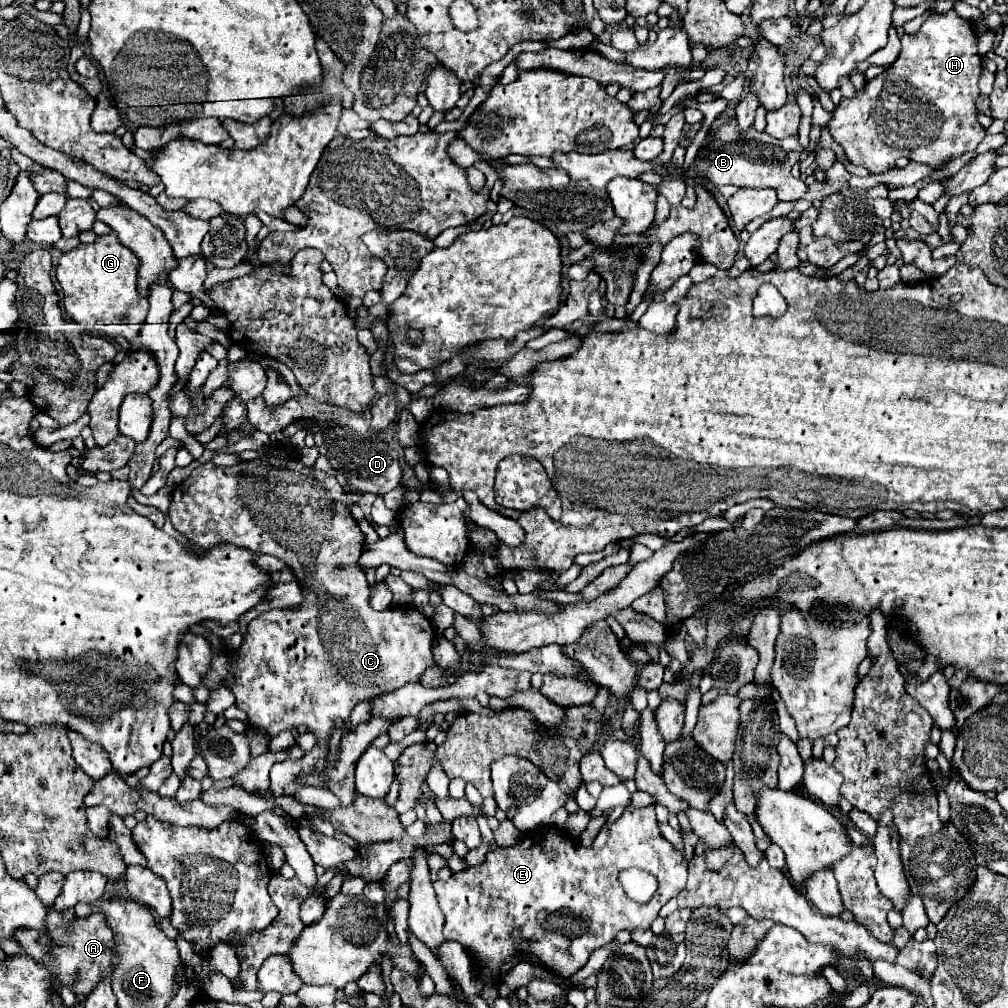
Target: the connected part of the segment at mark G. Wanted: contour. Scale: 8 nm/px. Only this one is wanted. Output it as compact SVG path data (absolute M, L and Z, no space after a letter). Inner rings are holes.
M114 231L108 235L96 237L94 243L80 243L78 247L62 253L62 257L58 259L58 265L56 265L56 279L62 285L64 307L66 307L68 315L76 323L84 323L90 329L96 323L106 323L106 325L144 323L146 313L148 313L148 297L138 291L138 267L140 267L140 259L136 259L136 255L118 241Z

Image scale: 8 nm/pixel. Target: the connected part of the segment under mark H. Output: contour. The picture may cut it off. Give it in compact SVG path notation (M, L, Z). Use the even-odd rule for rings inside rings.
M954 9L948 13L932 13L922 27L914 33L914 35L904 35L902 37L902 51L898 55L898 59L878 77L866 81L866 85L862 87L862 91L858 91L852 99L842 99L840 105L834 111L834 117L830 121L830 133L834 137L836 143L840 143L846 151L846 157L850 159L850 163L854 165L864 165L868 171L872 173L884 173L888 169L892 169L896 165L896 161L900 157L904 157L904 149L910 149L908 157L910 161L918 161L918 163L928 163L928 165L938 165L946 159L955 159L966 152L976 150L980 139L984 139L986 131L984 127L978 123L978 107L976 107L976 99L978 99L978 79L980 79L980 71L982 71L982 57L978 55L978 35L974 31L974 25L970 19L962 19Z

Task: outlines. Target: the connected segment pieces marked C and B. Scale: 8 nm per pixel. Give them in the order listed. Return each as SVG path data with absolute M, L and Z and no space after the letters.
M280 449L280 455L240 461L232 467L204 463L172 493L168 517L174 529L194 545L210 549L226 541L254 553L274 555L298 575L298 583L304 589L302 609L272 609L250 621L246 639L230 663L228 657L214 653L212 671L204 681L212 691L218 687L218 677L224 679L236 695L236 707L248 715L248 723L252 723L254 729L266 731L270 737L280 731L300 733L298 729L304 727L316 735L316 745L320 745L328 741L330 731L336 729L334 721L348 719L360 701L372 701L408 683L420 683L422 673L436 665L432 653L434 627L426 615L414 607L374 611L368 603L370 589L366 575L356 565L364 549L364 533L350 513L352 503L358 503L362 493L364 491L356 489L344 491L344 487L328 475L320 475L320 483L314 479L310 485L310 467L306 467L294 451L286 449Z
M736 117L722 121L718 129L708 133L710 141L700 149L700 155L692 167L680 171L682 181L708 181L712 185L736 185L736 187L772 187L778 191L780 201L798 201L806 195L808 187L802 179L794 179L792 165L798 163L804 151L798 135L786 139L774 139L768 133L760 133L754 127L742 131Z

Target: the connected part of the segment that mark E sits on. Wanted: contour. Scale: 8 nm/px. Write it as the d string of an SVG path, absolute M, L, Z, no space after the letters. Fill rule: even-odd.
M648 805L624 811L622 817L610 825L610 837L600 851L576 847L564 831L546 825L526 833L526 837L514 847L498 847L486 857L484 863L454 873L448 881L438 879L434 883L434 891L442 913L446 915L444 939L462 943L472 955L474 969L480 973L496 979L502 975L502 965L518 957L528 957L558 975L574 975L588 963L592 951L614 939L620 929L634 931L644 925L650 929L662 905L684 889L686 867L688 865L684 857L660 833L654 805ZM628 867L646 869L658 877L660 887L656 895L644 905L628 899L622 885L618 883L618 873Z

